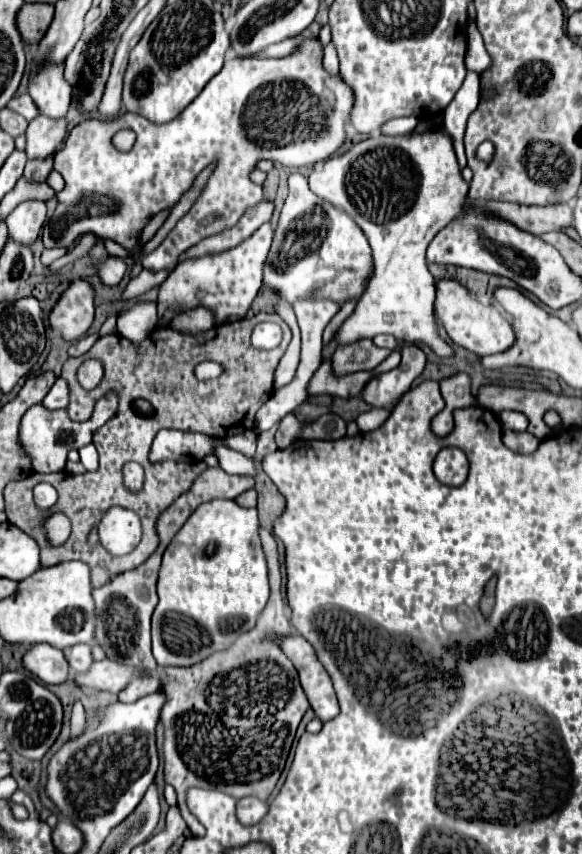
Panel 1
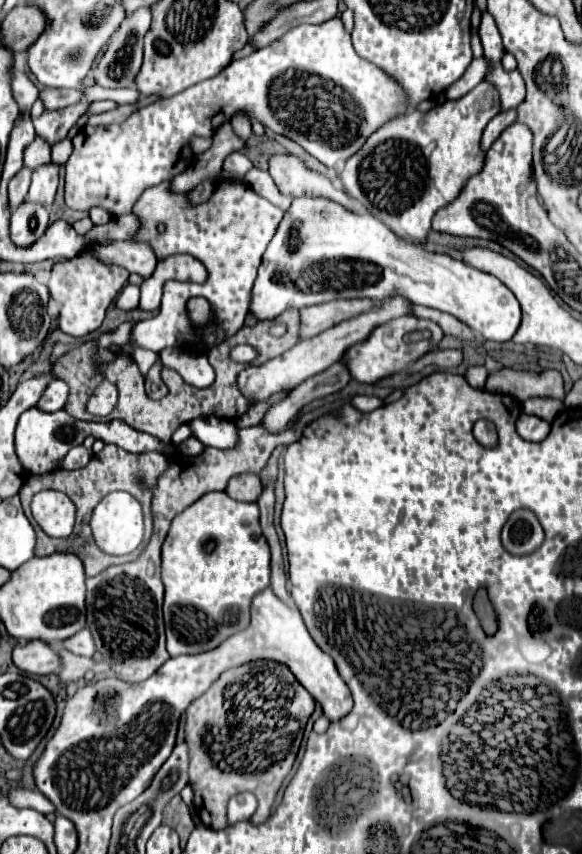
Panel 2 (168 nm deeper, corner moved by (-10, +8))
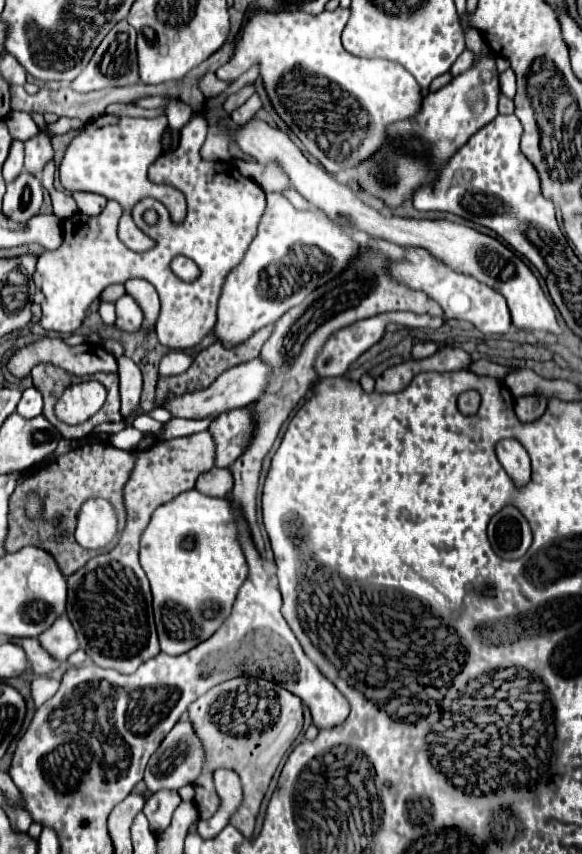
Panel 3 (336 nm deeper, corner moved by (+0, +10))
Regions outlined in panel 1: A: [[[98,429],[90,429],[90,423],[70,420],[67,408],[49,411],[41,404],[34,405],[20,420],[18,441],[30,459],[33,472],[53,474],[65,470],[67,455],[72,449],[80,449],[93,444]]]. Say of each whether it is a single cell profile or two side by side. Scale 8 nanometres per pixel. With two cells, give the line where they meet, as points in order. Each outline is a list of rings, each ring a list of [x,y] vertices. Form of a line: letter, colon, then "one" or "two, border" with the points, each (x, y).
A: one

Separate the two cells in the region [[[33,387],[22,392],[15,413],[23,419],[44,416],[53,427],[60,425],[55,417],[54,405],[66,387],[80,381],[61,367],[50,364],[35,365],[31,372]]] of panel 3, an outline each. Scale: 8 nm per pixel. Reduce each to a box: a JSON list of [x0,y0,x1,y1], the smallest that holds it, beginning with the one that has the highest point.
[[31,364,80,427],[15,387,42,419]]

